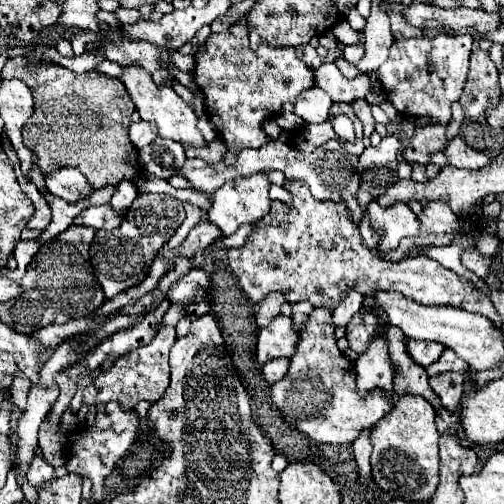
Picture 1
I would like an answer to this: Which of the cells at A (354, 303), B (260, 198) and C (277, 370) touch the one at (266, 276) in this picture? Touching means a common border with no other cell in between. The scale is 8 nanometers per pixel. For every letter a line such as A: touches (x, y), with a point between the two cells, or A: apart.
A: touches (347, 294)
B: touches (265, 214)
C: apart

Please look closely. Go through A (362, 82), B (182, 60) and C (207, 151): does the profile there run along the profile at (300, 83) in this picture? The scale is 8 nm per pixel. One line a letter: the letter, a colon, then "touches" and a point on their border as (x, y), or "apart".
A: touches (313, 77)
B: touches (195, 65)
C: touches (225, 146)

